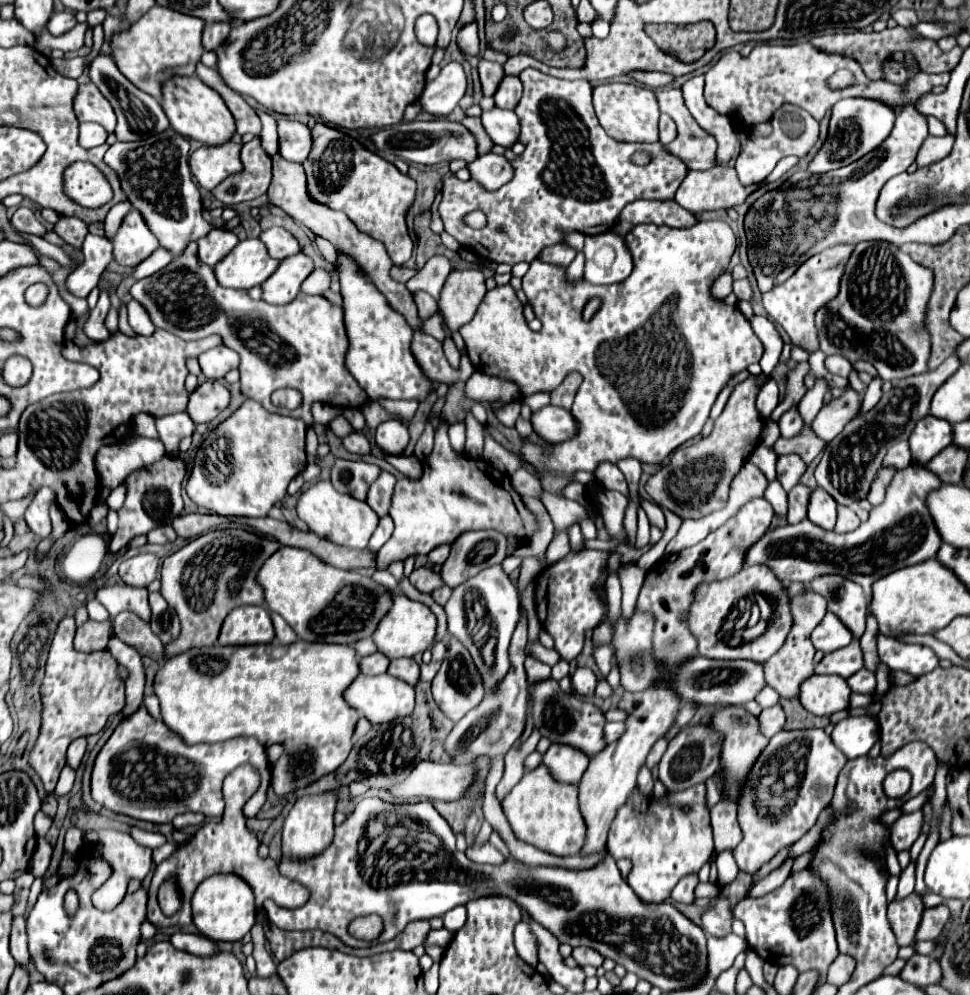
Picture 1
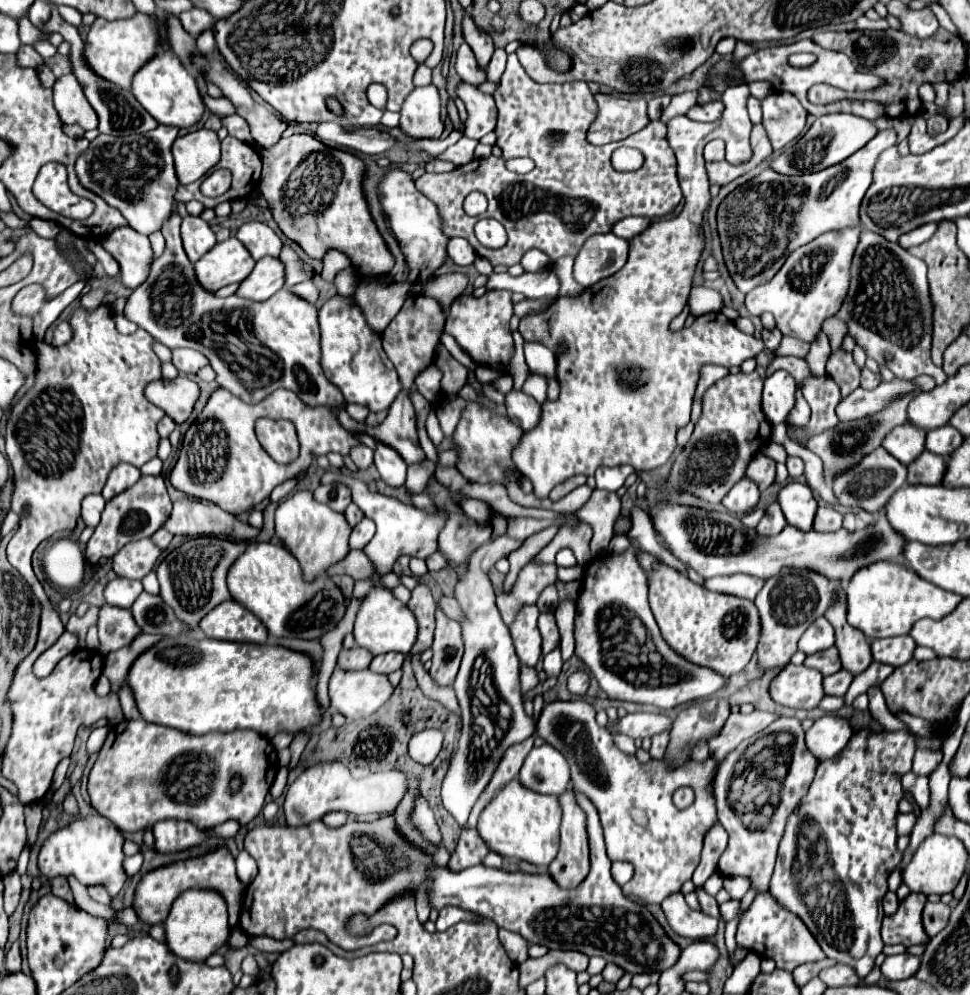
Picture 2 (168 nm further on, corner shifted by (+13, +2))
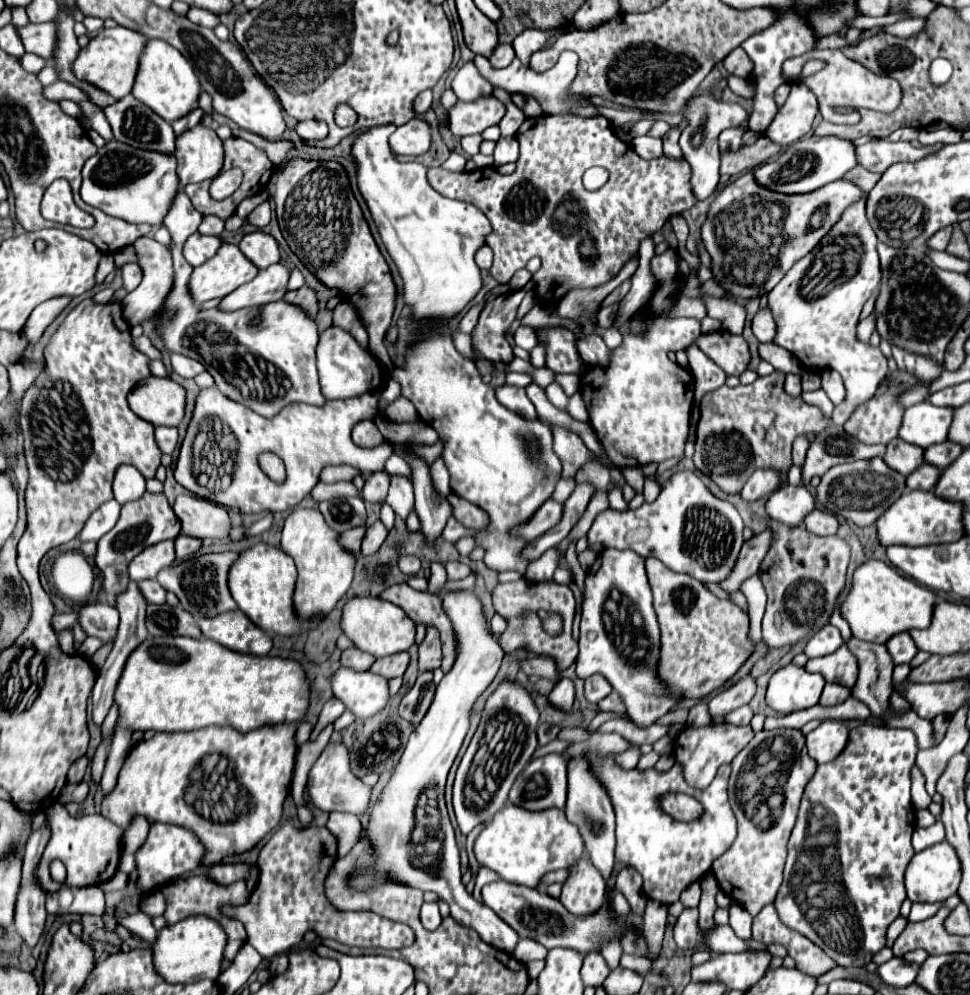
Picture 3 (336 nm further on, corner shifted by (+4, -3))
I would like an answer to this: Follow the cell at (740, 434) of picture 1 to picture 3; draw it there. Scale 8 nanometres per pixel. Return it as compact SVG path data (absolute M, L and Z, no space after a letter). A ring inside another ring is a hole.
M782 372L762 376L748 386L722 386L704 396L700 404L694 466L722 492L740 494L754 470L772 468L786 472L792 466L790 452L794 438L806 432L820 432L828 424L830 420L826 420L818 408L784 392Z

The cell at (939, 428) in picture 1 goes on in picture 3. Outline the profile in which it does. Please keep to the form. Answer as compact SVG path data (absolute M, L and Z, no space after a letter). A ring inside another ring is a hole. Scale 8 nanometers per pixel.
M896 438L886 446L884 460L896 472L908 476L924 462L924 450L916 448L916 444L904 444L904 440Z

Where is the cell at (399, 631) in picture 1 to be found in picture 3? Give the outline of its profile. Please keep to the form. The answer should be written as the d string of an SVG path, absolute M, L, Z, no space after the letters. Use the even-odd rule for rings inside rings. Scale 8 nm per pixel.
M352 598L348 606L344 606L342 630L356 644L356 648L370 652L376 658L406 652L416 644L416 624L408 620L408 614L402 608L380 598Z

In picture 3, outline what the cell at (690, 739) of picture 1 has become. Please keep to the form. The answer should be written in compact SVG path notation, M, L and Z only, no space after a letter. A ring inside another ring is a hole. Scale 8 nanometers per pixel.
M746 676L742 678L740 682L736 682L734 686L730 686L728 690L720 692L718 696L714 696L710 702L708 702L708 714L712 718L718 718L718 716L728 716L730 712L734 712L736 708L748 704L752 700L756 692L756 682L752 676Z

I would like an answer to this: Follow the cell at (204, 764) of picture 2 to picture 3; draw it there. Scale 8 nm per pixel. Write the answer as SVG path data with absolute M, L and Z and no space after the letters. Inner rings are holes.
M296 724L264 726L248 734L234 732L234 728L216 726L196 732L156 732L150 740L138 742L128 752L118 774L116 788L112 788L112 792L104 794L102 798L102 814L120 828L128 828L130 820L136 816L150 818L152 822L168 822L190 828L206 846L202 864L216 864L230 854L246 852L280 824L282 806L294 770L294 732Z

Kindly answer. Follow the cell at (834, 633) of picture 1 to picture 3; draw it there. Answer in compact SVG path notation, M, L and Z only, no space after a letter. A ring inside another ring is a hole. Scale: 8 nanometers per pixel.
M826 624L822 630L818 630L818 632L808 640L804 654L806 654L808 658L820 658L820 656L826 656L826 654L836 652L842 644L844 644L844 640L842 640L842 636L840 636L840 630L834 628L832 624Z

